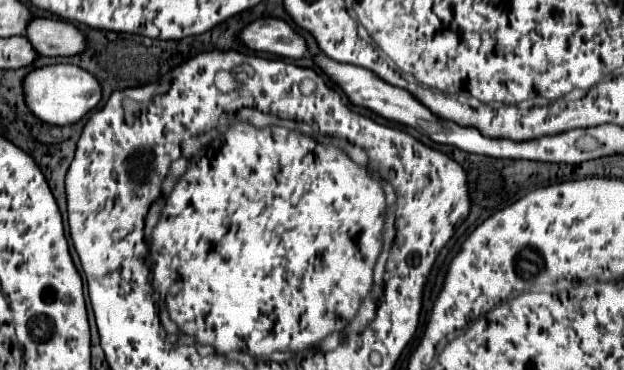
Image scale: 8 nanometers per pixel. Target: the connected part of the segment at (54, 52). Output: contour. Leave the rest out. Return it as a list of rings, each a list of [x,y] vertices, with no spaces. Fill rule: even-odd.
[[[31,19],[25,29],[25,37],[33,43],[37,55],[59,57],[59,55],[77,55],[85,49],[83,33],[69,21],[57,19]]]

